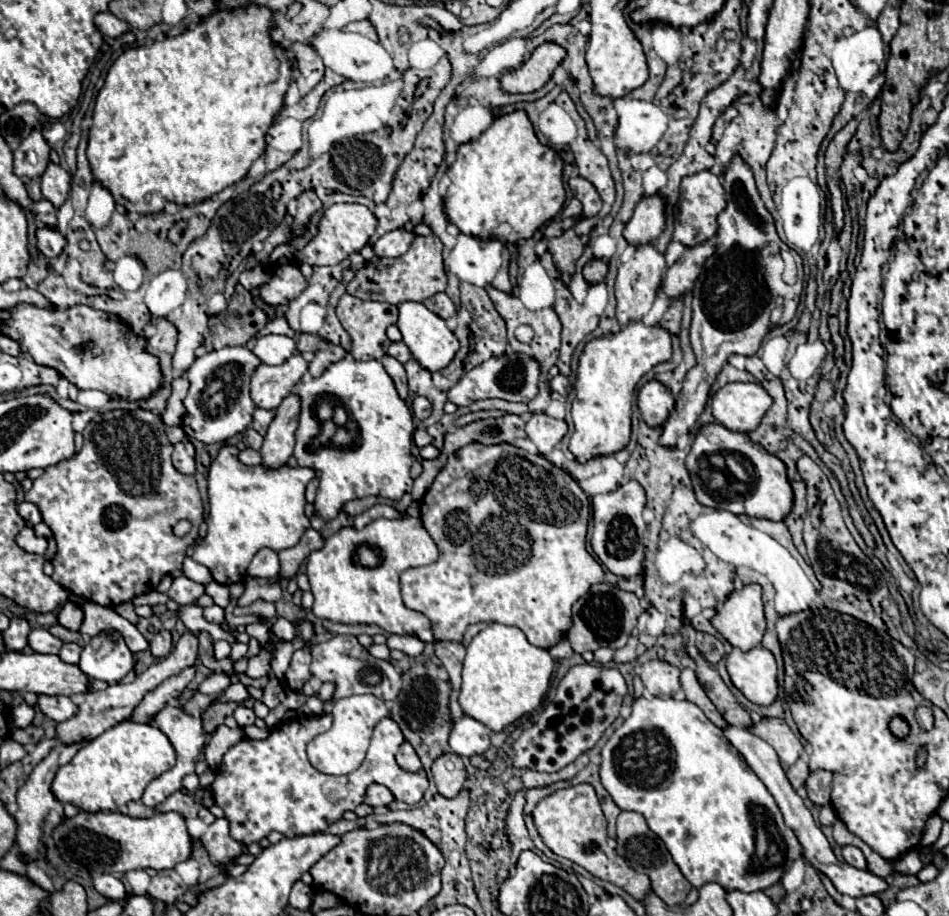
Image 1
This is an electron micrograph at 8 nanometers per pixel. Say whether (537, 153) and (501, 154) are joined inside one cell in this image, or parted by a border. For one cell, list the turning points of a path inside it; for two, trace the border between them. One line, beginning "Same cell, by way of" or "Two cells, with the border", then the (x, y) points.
Same cell, by way of (520, 142)

